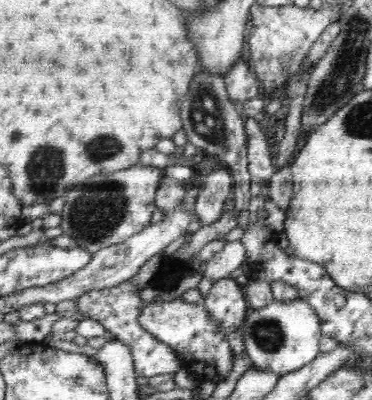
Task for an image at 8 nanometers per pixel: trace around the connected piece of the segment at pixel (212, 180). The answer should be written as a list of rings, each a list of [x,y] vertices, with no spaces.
[[[218,169],[203,175],[201,181],[203,182],[195,201],[195,213],[203,227],[208,227],[225,214],[222,207],[224,201],[232,195],[232,178],[229,171]]]

